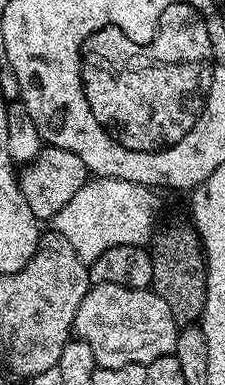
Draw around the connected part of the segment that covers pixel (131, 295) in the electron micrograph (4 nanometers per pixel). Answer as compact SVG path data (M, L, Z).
M114 284L92 285L83 302L79 302L79 310L73 318L72 331L78 341L91 348L91 354L99 368L146 364L178 351L176 348L179 325L174 320L167 302L163 302L163 298L159 298L159 294L149 288L124 288Z

